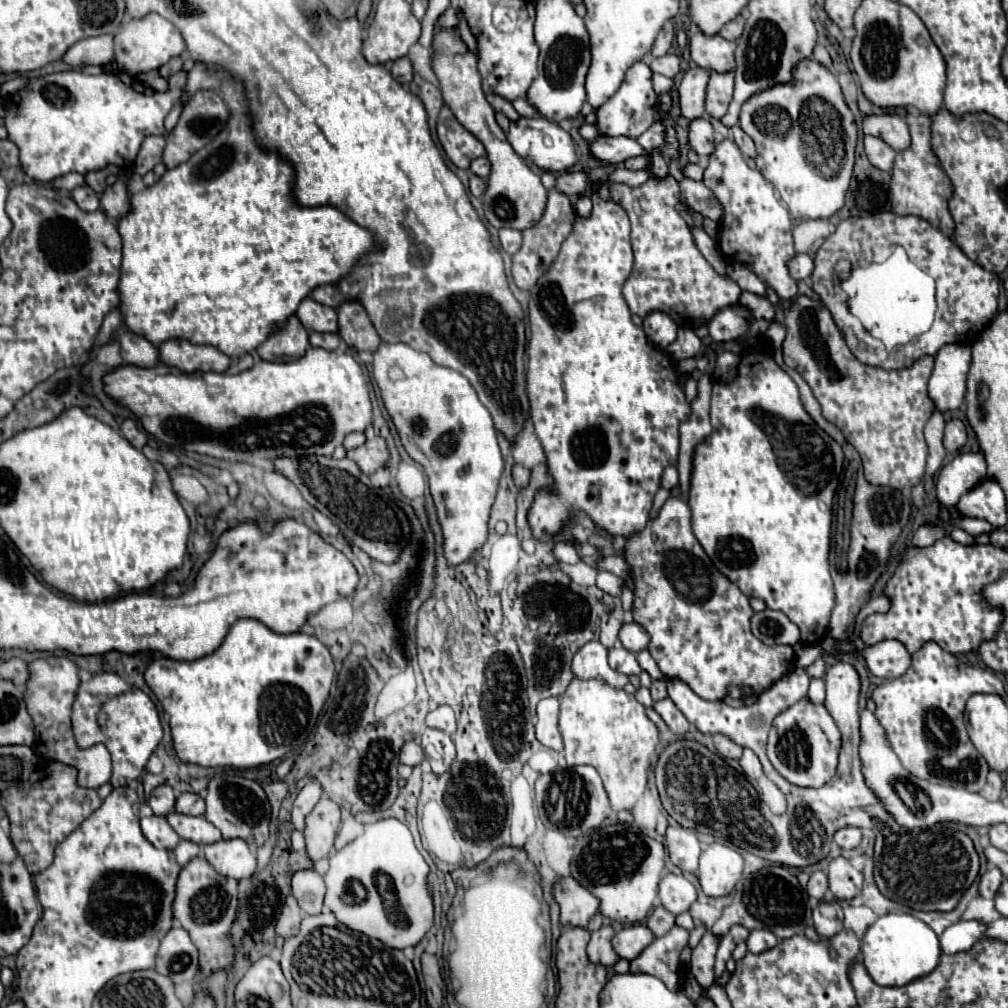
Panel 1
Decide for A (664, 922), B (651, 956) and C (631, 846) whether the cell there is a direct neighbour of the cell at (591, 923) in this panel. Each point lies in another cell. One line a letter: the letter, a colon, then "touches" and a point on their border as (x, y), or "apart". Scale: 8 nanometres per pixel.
A: apart
B: apart
C: touches (592, 893)

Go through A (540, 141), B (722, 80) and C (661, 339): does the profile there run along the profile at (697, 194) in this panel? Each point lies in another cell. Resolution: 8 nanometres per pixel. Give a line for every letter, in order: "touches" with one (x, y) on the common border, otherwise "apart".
A: apart
B: apart
C: apart

